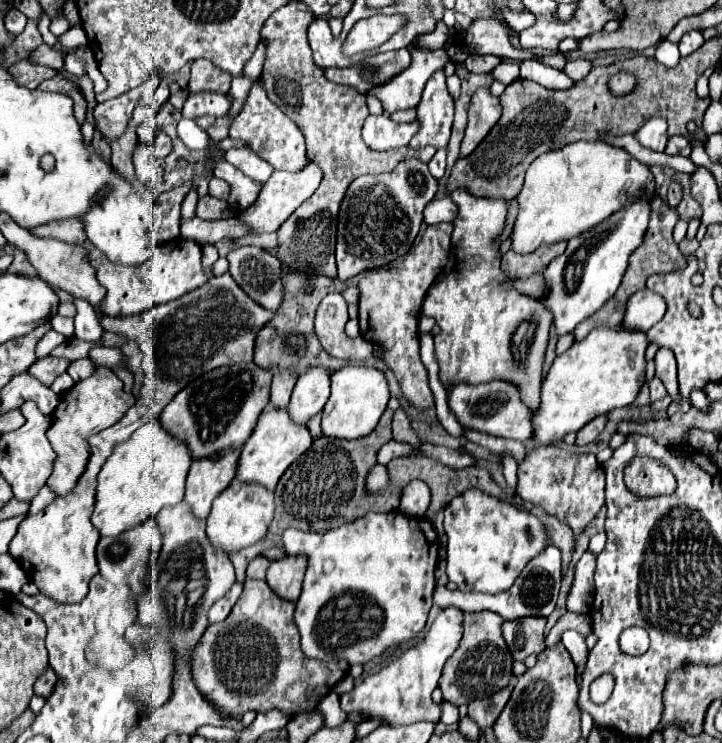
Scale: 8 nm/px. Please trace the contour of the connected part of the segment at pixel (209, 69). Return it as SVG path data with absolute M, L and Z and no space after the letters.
M194 60L192 74L188 80L190 92L214 90L214 92L228 92L230 90L230 74L214 66L210 60Z

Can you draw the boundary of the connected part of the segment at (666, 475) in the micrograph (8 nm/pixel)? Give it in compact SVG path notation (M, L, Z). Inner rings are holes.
M634 458L624 472L626 486L632 488L634 482L634 492L640 496L656 496L656 494L670 494L676 488L676 480L672 472L658 460L652 458ZM634 478L634 480L632 480Z

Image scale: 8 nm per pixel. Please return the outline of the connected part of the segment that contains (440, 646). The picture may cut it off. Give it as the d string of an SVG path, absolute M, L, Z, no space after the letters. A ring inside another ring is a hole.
M450 606L438 614L426 638L404 652L398 660L382 668L378 674L364 678L354 690L340 696L340 706L344 712L358 712L370 720L380 720L382 726L414 724L420 720L438 722L440 708L432 702L432 692L438 686L444 662L456 650L462 638L462 610Z

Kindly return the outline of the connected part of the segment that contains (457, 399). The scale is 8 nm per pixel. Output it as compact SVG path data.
M492 380L488 384L480 386L468 386L468 384L458 384L452 388L448 396L448 408L456 416L456 420L470 430L478 430L484 434L492 436L502 436L502 438L512 438L520 442L530 440L530 408L518 400L518 388L514 384L506 384L500 380Z

